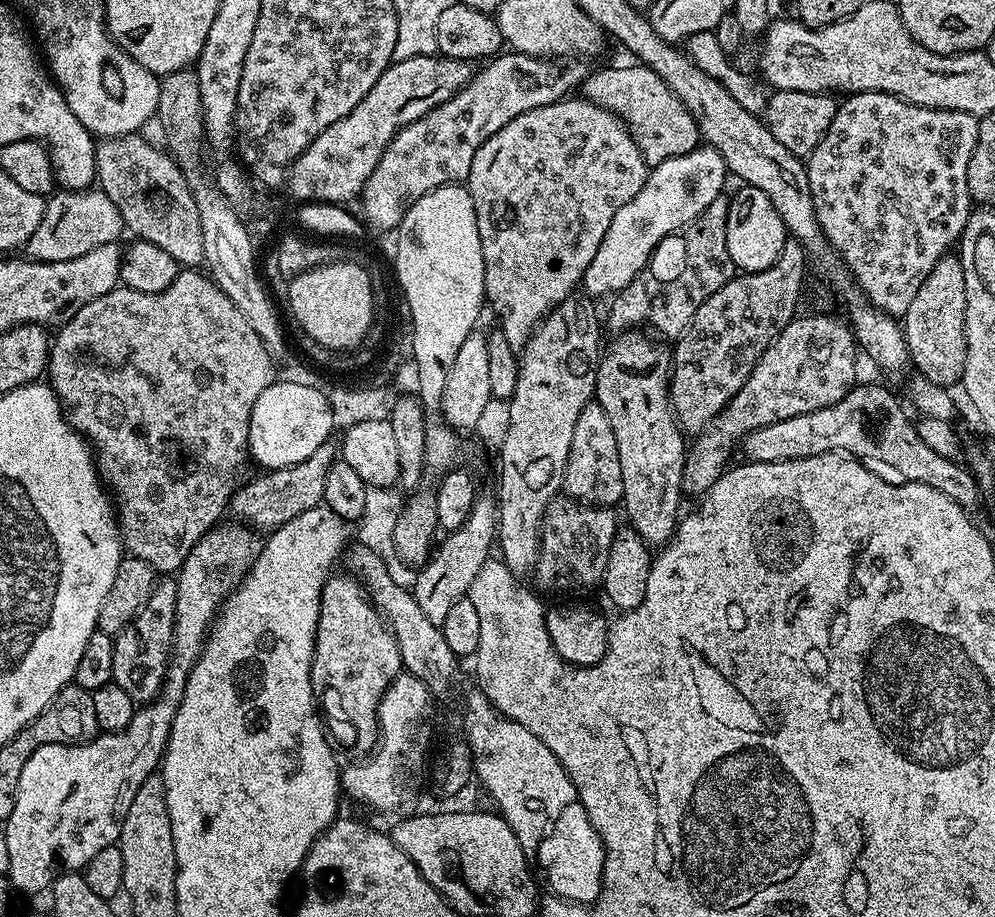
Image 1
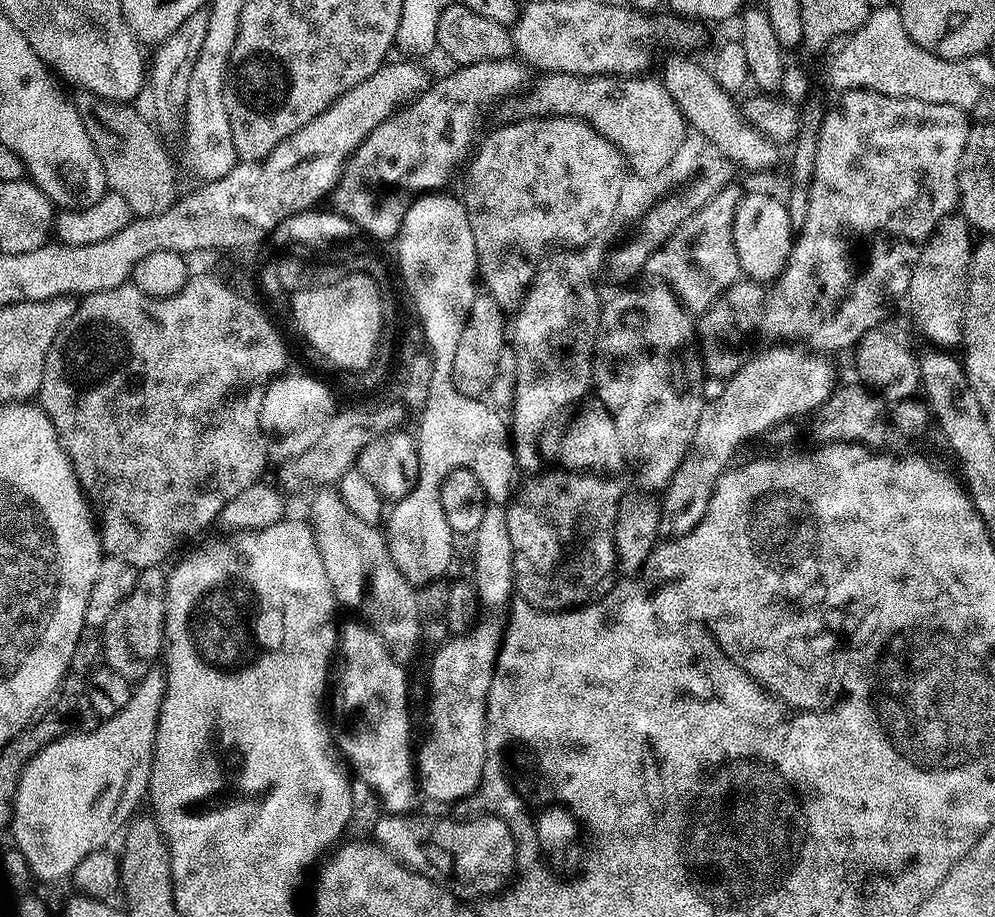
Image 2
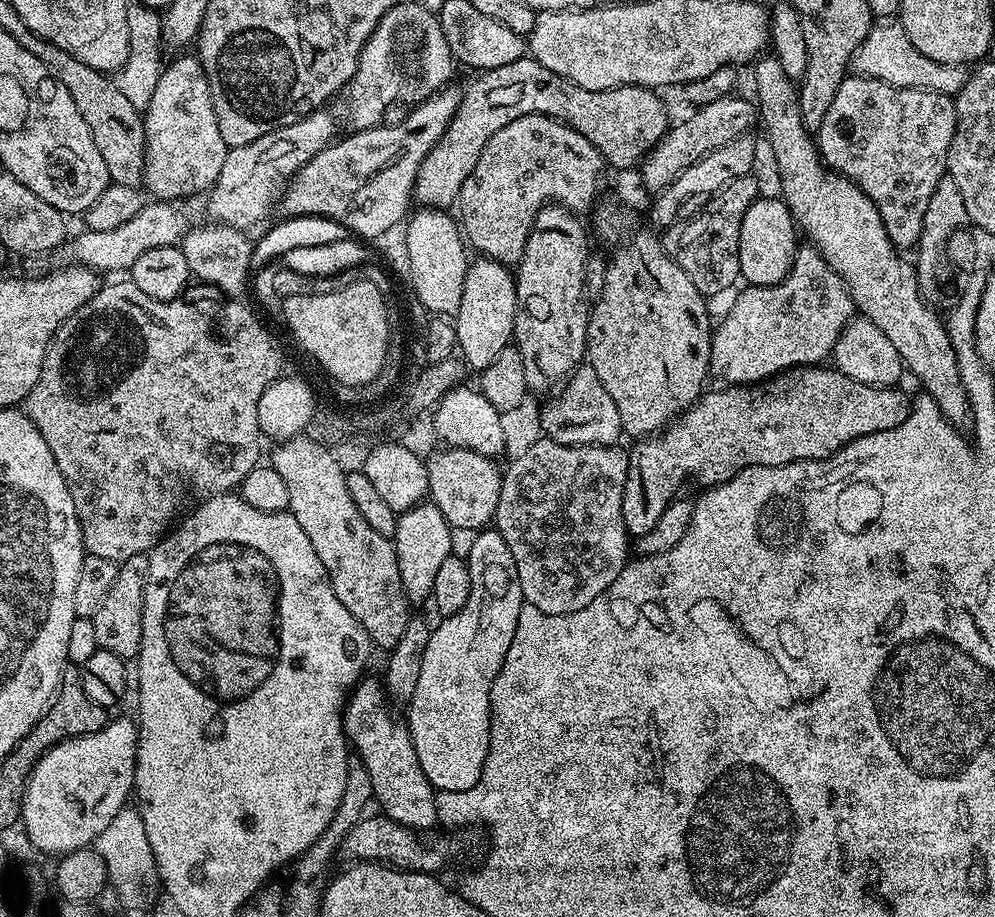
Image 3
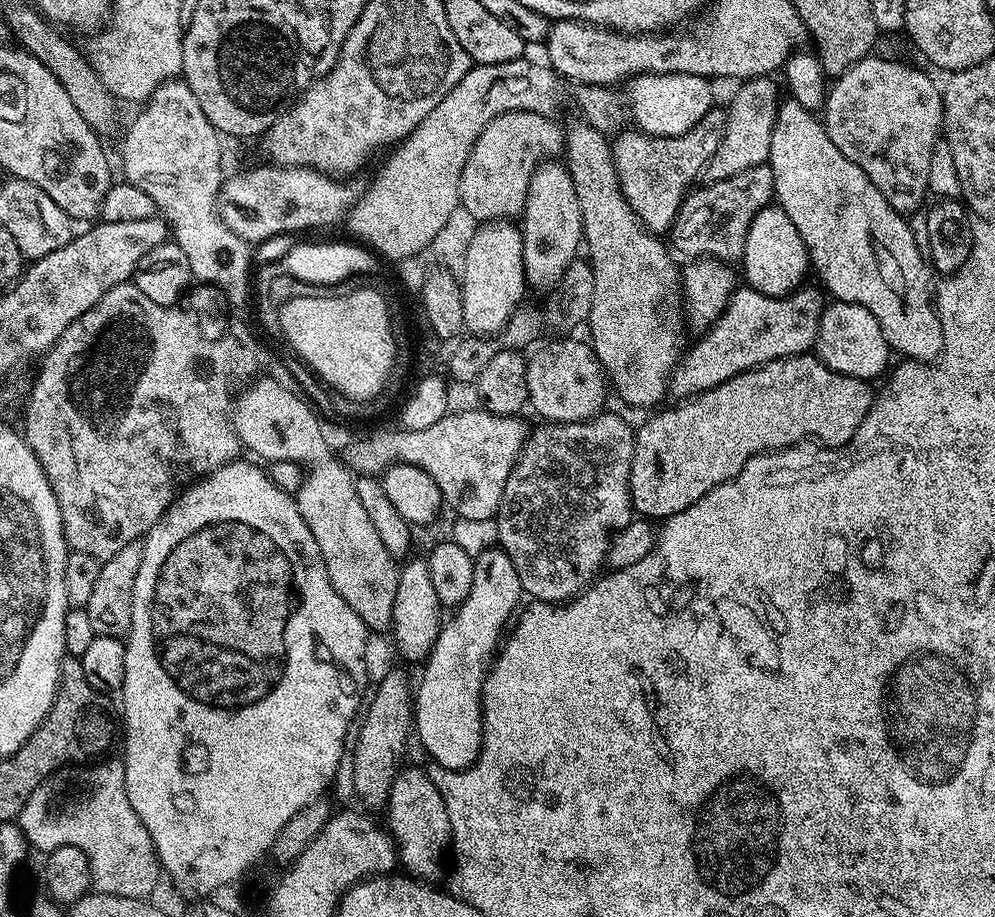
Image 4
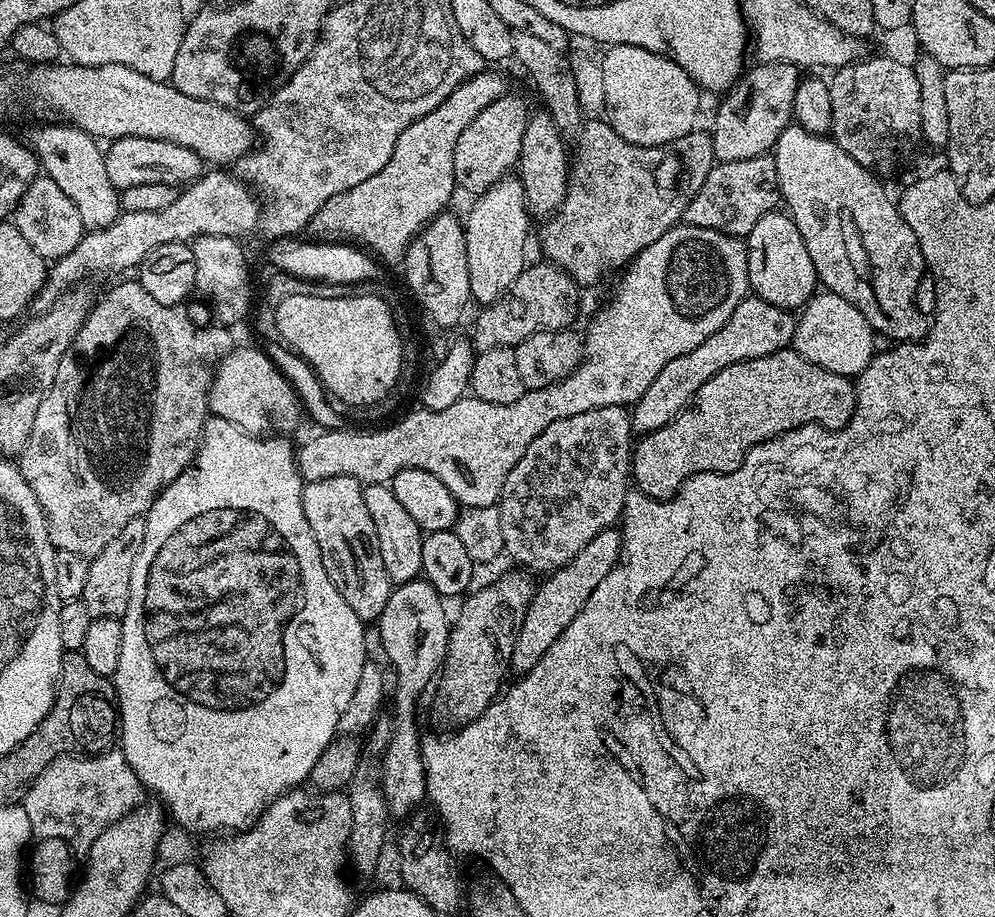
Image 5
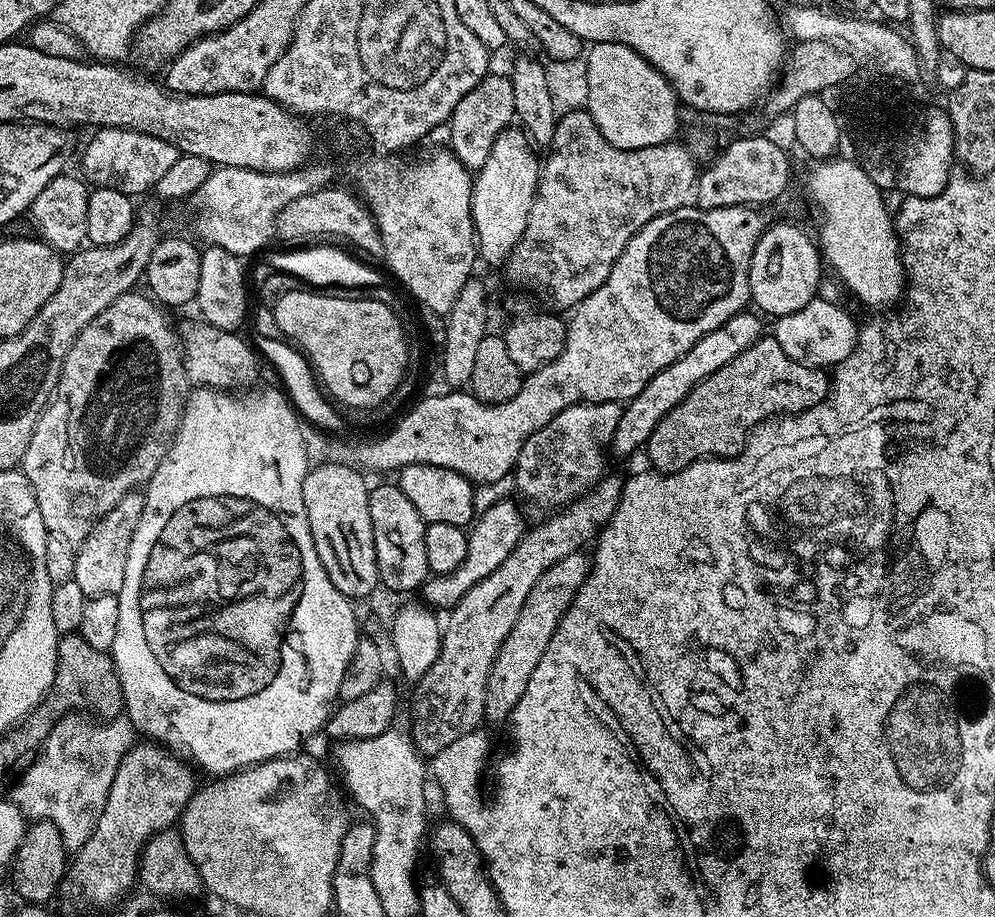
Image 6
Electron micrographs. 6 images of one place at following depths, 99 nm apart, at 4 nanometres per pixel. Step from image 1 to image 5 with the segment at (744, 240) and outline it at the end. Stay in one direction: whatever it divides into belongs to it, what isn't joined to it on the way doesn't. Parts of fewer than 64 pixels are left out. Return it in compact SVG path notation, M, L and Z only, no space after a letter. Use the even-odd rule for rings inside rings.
M777 210L758 218L754 230L746 237L746 247L748 286L761 300L779 308L799 310L812 299L818 288L814 262L810 262L806 242L802 242L802 234L798 234L791 216Z

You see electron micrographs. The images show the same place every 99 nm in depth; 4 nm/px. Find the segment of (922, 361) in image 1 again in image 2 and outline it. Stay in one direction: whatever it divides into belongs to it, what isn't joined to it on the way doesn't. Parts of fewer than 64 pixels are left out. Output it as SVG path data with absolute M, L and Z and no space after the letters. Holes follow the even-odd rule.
M953 214L942 218L930 234L918 262L910 286L906 303L912 315L912 324L929 340L929 345L940 350L952 350L964 339L964 315L968 301L968 271L972 265L974 229L963 214Z

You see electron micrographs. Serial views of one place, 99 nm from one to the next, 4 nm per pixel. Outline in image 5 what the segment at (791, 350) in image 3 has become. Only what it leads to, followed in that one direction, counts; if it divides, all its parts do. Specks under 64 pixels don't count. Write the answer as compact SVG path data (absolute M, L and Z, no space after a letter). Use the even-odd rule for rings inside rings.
M755 294L745 296L742 303L734 310L734 314L730 314L728 321L714 334L710 334L710 338L706 338L706 342L702 342L702 346L694 346L694 350L690 350L690 354L682 354L682 358L674 358L674 362L666 362L666 366L662 366L658 378L654 378L654 382L650 382L646 394L642 394L642 398L636 401L631 409L633 433L647 434L666 426L666 422L670 422L678 413L688 408L698 394L698 390L702 390L702 386L706 386L706 382L710 382L710 378L714 378L714 374L718 374L718 370L726 370L726 366L734 366L734 362L762 358L766 354L774 354L778 350L789 347L795 329L796 316L789 309L774 306L770 302L761 300Z

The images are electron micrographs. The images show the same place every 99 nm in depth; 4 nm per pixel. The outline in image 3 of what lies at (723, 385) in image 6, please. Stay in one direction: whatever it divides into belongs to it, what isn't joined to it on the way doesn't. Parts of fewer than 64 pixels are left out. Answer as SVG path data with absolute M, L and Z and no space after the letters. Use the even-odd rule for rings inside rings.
M809 366L806 368L797 368L789 370L783 374L777 374L767 381L763 386L724 386L721 392L705 391L695 404L691 404L686 411L681 412L667 428L659 434L653 434L647 438L641 439L628 452L628 473L626 474L626 486L622 490L622 522L625 523L625 530L629 537L635 538L654 530L654 522L662 518L666 506L674 499L677 499L680 487L687 480L693 480L696 484L704 484L705 489L715 488L718 484L724 484L730 478L738 475L743 468L753 468L754 466L786 466L799 460L825 460L835 452L845 448L850 442L854 442L863 436L878 434L882 430L890 430L898 426L907 418L910 411L910 396L904 392L899 392L899 387L879 388L870 386L862 382L854 382L854 378L846 378L841 372L836 371L832 366Z

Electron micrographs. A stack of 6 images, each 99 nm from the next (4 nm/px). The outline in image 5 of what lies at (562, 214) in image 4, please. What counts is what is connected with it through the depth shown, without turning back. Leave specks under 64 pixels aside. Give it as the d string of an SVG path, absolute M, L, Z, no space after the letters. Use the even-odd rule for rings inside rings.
M546 110L533 111L528 117L526 134L522 134L522 150L518 165L518 179L524 187L524 200L533 217L551 217L559 212L560 204L568 195L568 170L570 152L564 149L565 137L552 121L552 115Z

